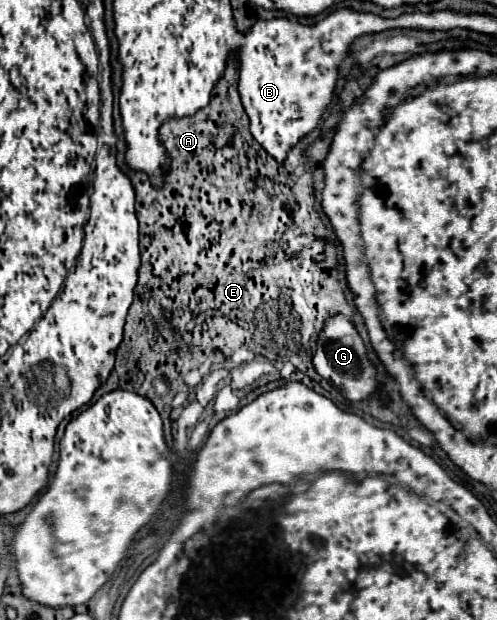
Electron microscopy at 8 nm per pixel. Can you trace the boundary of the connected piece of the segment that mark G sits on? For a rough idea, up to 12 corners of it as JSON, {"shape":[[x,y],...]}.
{"shape":[[340,313],[318,333],[314,369],[350,401],[376,389],[364,341]]}

